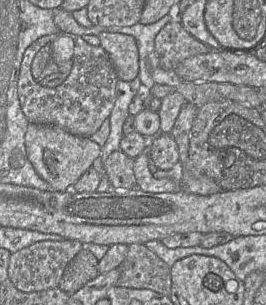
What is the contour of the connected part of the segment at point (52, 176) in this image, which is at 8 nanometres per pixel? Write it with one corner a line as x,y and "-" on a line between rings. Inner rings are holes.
29,123
25,146
29,161
53,191
71,189
82,174
92,166
94,160
101,157
101,147
92,138
71,134
54,125

